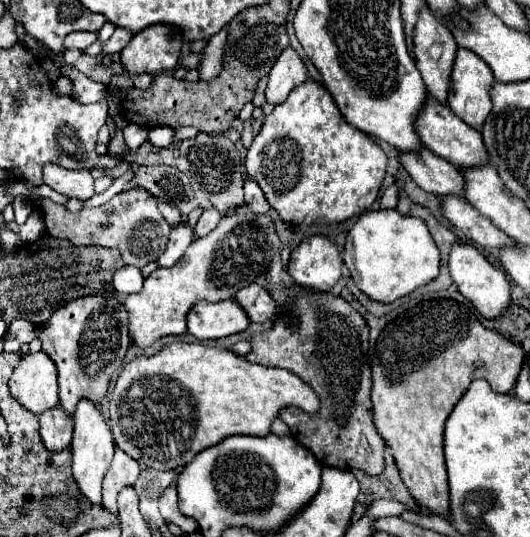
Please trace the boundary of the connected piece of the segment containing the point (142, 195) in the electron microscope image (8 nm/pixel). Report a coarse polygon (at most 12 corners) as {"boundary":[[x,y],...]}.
{"boundary":[[145,188],[71,212],[33,194],[45,228],[75,246],[117,248],[143,268],[169,224]]}

